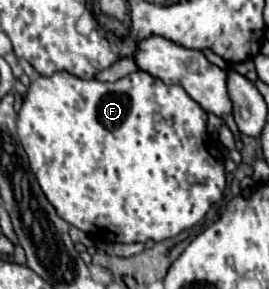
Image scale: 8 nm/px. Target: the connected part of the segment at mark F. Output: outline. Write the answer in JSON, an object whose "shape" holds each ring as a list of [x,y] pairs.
{"shape":[[[57,71],[51,77],[37,77],[35,81],[31,81],[29,93],[23,99],[23,107],[19,111],[19,139],[29,157],[31,169],[45,197],[55,207],[57,215],[61,215],[67,223],[75,225],[77,229],[85,231],[89,237],[95,237],[97,241],[103,241],[103,243],[109,243],[109,241],[111,243],[145,243],[147,239],[163,241],[167,237],[175,237],[181,231],[199,223],[205,217],[205,211],[209,211],[211,203],[223,197],[223,189],[225,189],[223,155],[207,133],[207,113],[185,93],[181,85],[167,85],[145,71],[135,71],[133,75],[127,75],[125,79],[119,79],[115,83],[103,83],[97,79],[79,79],[69,75],[67,71]]]}

